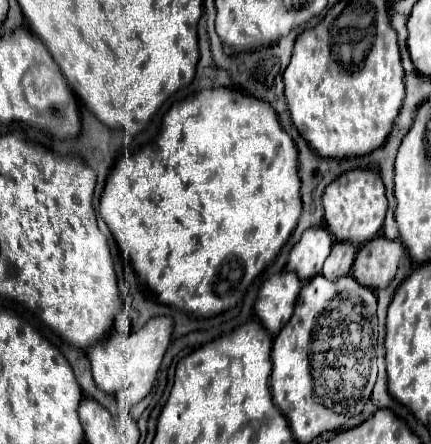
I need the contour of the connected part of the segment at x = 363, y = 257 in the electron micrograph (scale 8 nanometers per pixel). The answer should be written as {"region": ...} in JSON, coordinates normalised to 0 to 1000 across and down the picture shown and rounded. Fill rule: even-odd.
{"region":[[[872,529],[835,556],[817,601],[817,624],[858,651],[900,646],[900,637],[914,628],[923,610],[933,574],[937,556],[928,543]]]}

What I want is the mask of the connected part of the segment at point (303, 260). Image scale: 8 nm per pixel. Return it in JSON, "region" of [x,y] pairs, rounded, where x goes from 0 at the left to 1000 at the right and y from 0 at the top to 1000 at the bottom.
{"region":[[[724,511],[705,520],[701,538],[677,556],[664,606],[682,610],[701,633],[742,615],[752,583],[770,556],[770,534],[752,511]]]}

